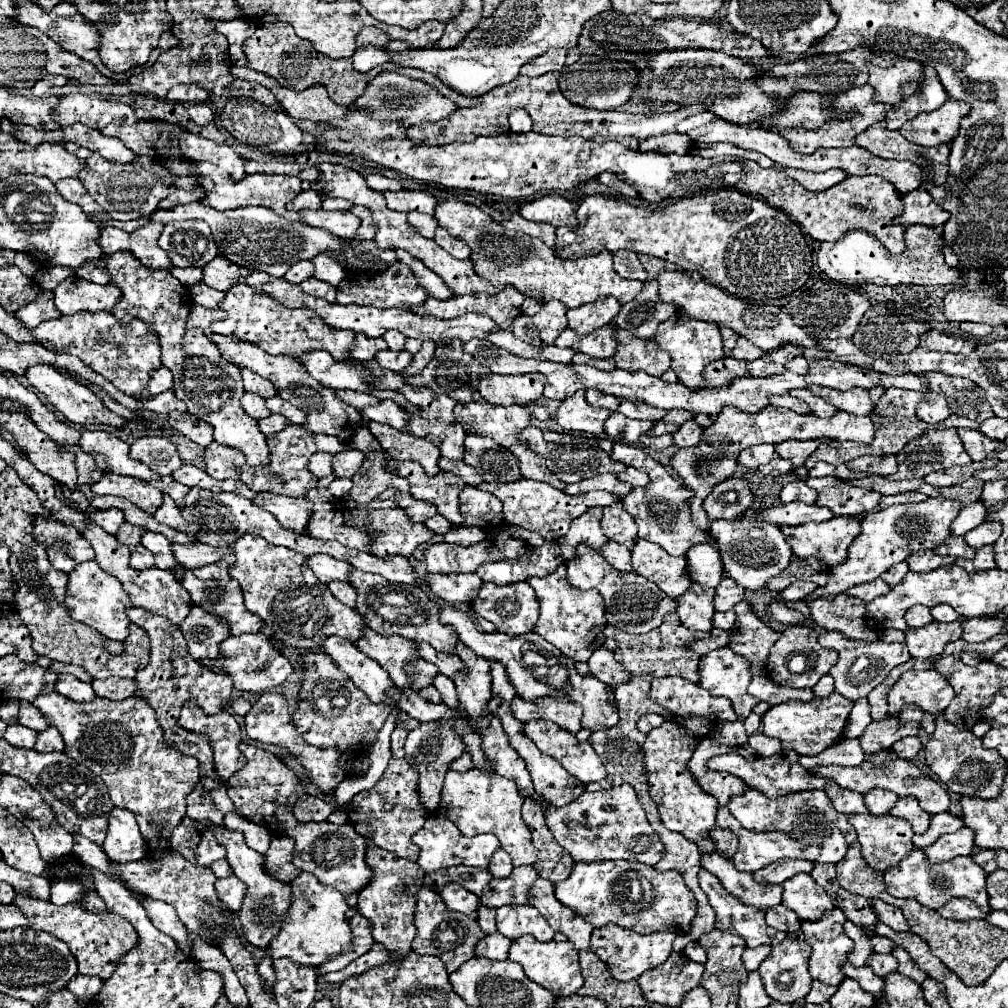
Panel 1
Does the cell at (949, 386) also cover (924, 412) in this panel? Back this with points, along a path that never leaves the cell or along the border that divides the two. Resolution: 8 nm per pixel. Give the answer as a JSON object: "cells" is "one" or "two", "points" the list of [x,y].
{"cells":"two","points":[[928,393],[934,393],[935,395],[944,395],[945,399],[947,400],[947,405],[949,408],[949,416],[943,422],[937,423],[935,427]]}

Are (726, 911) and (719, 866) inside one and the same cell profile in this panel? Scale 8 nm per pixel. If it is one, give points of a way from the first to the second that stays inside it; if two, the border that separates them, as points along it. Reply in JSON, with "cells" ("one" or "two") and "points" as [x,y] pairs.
{"cells":"two","points":[[702,868],[715,875],[725,888],[725,891],[739,899],[741,903],[766,912]]}

